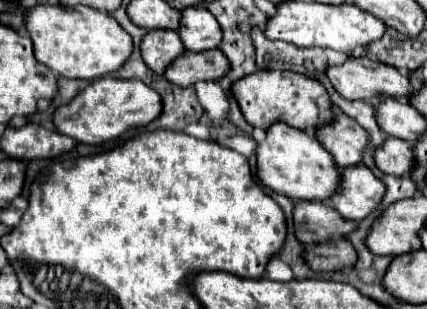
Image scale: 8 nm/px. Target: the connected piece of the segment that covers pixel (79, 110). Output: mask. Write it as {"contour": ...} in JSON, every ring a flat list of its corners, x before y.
{"contour":[[103,77,89,83,69,105,63,105,55,111,53,123,59,133,65,133,79,143,101,145,115,141,135,127,145,127,161,115,161,97,155,89,149,89,141,81,125,81]]}

